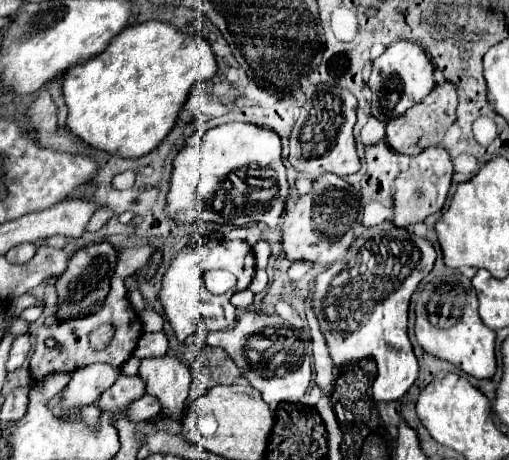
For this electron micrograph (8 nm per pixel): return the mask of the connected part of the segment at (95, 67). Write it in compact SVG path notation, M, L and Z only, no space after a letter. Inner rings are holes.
M142 22L128 26L116 36L108 50L90 58L84 64L72 66L62 82L64 102L68 108L68 130L84 140L88 146L122 156L122 158L140 158L150 154L172 130L176 118L192 90L200 80L210 80L216 74L216 58L208 44L202 44L194 36L178 32L166 22Z

